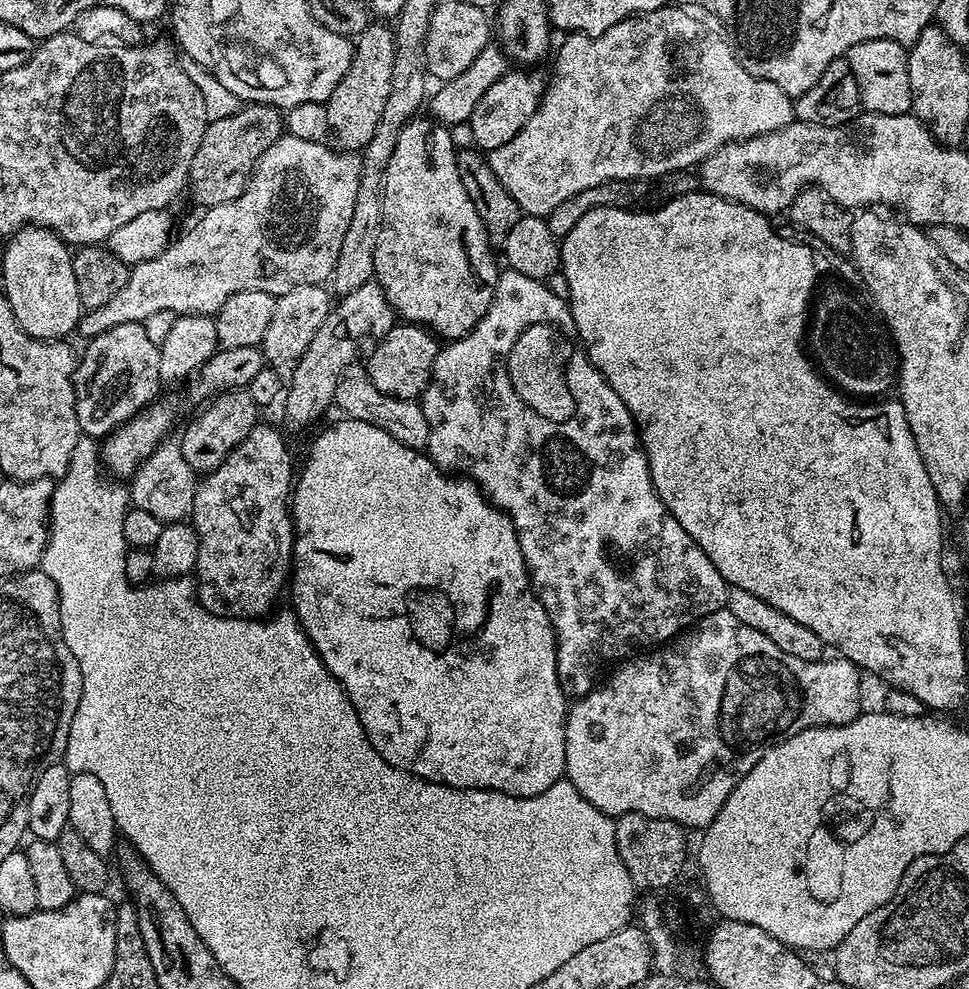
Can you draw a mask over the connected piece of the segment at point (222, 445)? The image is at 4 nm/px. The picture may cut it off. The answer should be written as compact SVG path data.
M229 390L219 393L207 401L204 413L184 432L184 437L178 440L186 462L197 474L207 474L224 464L229 456L243 440L248 437L250 430L261 419L261 409L250 398L246 390Z

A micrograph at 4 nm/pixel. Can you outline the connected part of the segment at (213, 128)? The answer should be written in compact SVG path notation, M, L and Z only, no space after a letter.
M245 103L244 108L232 112L229 116L220 116L211 121L204 131L202 142L198 146L198 154L194 154L194 162L188 171L187 191L207 210L230 202L244 192L256 163L274 141L280 139L285 131L281 109L271 104Z

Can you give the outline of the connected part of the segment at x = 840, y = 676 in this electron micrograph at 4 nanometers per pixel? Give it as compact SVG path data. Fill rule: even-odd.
M726 610L704 616L691 630L683 633L679 642L672 642L667 646L657 647L647 654L636 654L625 659L619 665L621 668L604 685L601 683L599 686L593 687L587 696L577 699L576 705L573 703L569 707L568 715L564 721L564 737L566 738L564 771L566 778L578 790L578 794L582 794L582 798L586 798L586 802L590 802L599 812L605 812L610 817L621 816L623 812L641 812L650 818L673 820L674 823L688 830L691 828L703 830L708 827L710 822L714 822L718 810L722 810L722 806L726 802L726 798L730 798L734 786L738 786L740 779L764 757L765 749L773 742L779 741L785 736L798 734L807 728L822 728L830 724L849 724L851 720L856 719L861 711L861 669L843 658L828 659L803 660L796 658L794 654L786 654L786 650L778 650L778 646L774 646L774 642L770 642L770 638L766 638L766 634L758 634L758 630L740 624L738 618L734 618L734 614L730 614Z

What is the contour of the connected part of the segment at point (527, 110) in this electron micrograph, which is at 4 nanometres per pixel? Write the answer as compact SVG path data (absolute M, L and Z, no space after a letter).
M509 70L504 76L498 78L496 82L474 106L473 114L469 117L466 128L472 131L471 143L477 149L485 153L498 150L498 146L506 146L510 138L514 138L530 122L530 118L540 106L540 101L544 99L546 91L546 80L540 76L527 76L527 71Z

